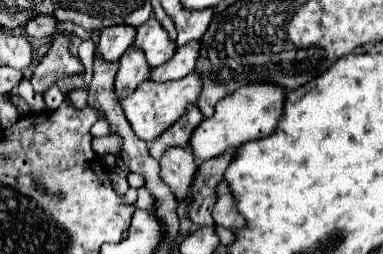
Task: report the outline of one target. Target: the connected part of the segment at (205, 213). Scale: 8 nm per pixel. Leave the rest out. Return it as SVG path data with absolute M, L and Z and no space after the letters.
M226 152L226 154L220 154L216 158L210 158L200 164L196 182L193 182L189 191L190 195L188 194L188 198L193 201L188 214L194 224L198 224L198 226L212 224L212 208L218 200L216 188L224 180L224 172L232 160L234 160L234 154Z

